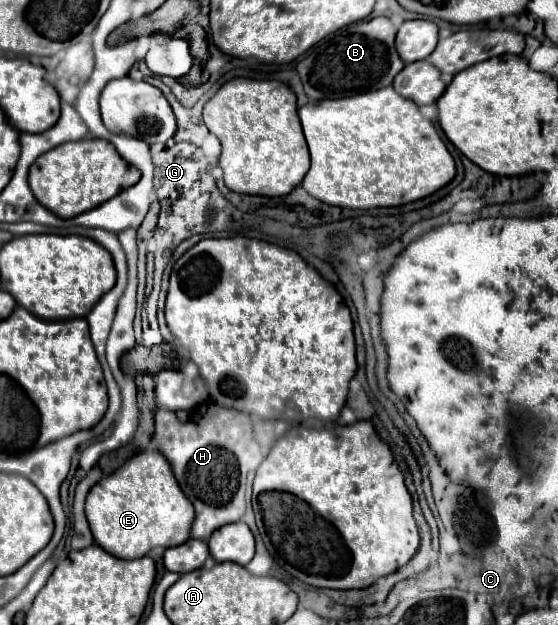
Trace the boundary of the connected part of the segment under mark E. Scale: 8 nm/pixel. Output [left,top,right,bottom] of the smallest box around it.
[85,449,194,559]

